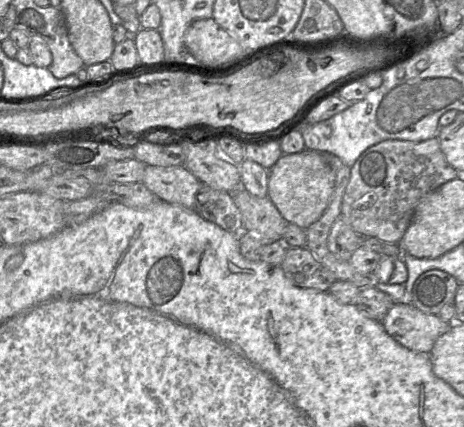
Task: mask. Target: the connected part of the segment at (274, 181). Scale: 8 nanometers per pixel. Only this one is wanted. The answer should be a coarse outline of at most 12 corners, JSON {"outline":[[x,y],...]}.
{"outline":[[324,153],[284,154],[268,197],[303,229],[327,209],[335,171]]}

